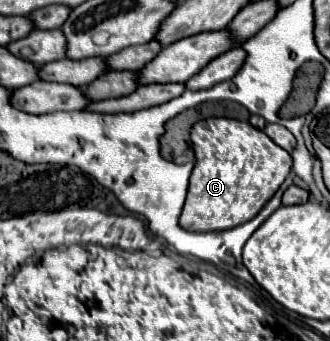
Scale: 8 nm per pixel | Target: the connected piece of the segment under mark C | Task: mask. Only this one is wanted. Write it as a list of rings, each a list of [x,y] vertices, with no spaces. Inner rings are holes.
[[[207,118],[197,122],[191,128],[191,142],[195,150],[195,168],[189,180],[187,200],[181,212],[179,224],[185,230],[227,230],[231,226],[239,226],[257,216],[263,204],[277,192],[283,184],[287,174],[291,172],[291,154],[277,144],[263,132],[253,128],[249,122],[233,120],[233,118]]]

